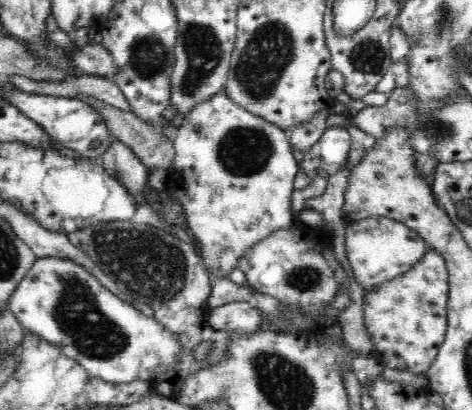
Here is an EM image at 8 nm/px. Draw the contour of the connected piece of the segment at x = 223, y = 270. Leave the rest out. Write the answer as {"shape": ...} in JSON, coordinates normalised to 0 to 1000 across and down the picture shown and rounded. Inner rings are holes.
{"shape":[[[479,220],[379,293],[377,310],[369,344],[373,380],[360,434],[373,456],[373,483],[394,520],[394,559],[413,583],[417,617],[445,673],[451,680],[481,676],[506,629],[521,622],[547,585],[623,546],[625,527],[614,510],[617,471],[636,400],[621,380],[606,322],[498,256],[481,237]]]}

